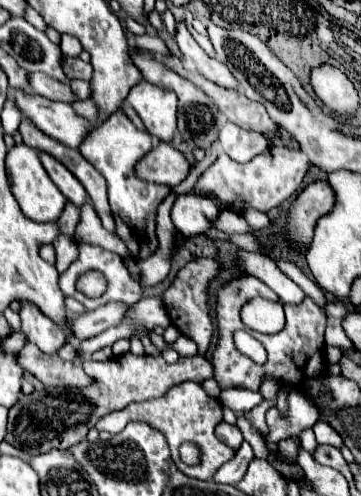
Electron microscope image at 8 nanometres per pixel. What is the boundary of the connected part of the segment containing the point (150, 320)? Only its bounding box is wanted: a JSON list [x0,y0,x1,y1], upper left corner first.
[80,297,170,357]

